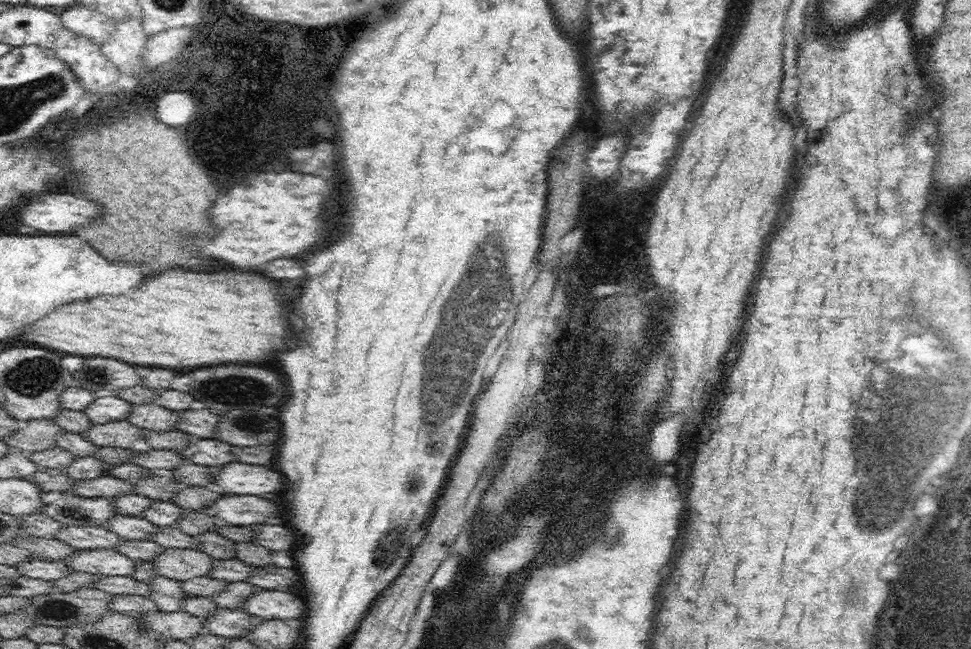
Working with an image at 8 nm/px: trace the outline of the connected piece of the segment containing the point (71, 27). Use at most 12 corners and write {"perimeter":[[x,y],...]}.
{"perimeter":[[81,4],[64,10],[66,30],[100,47],[117,20]]}

